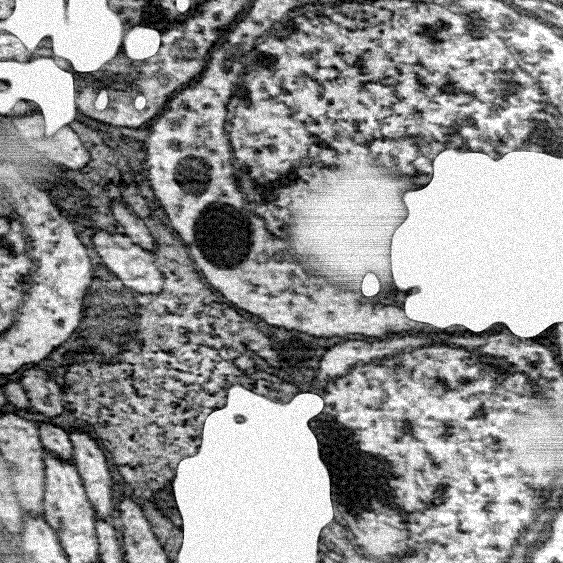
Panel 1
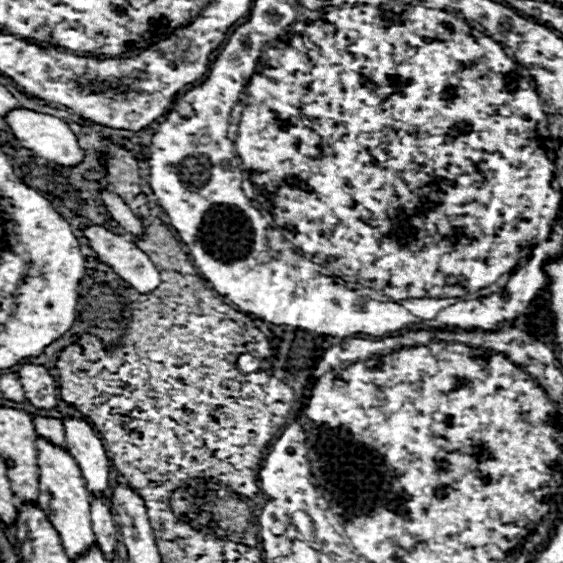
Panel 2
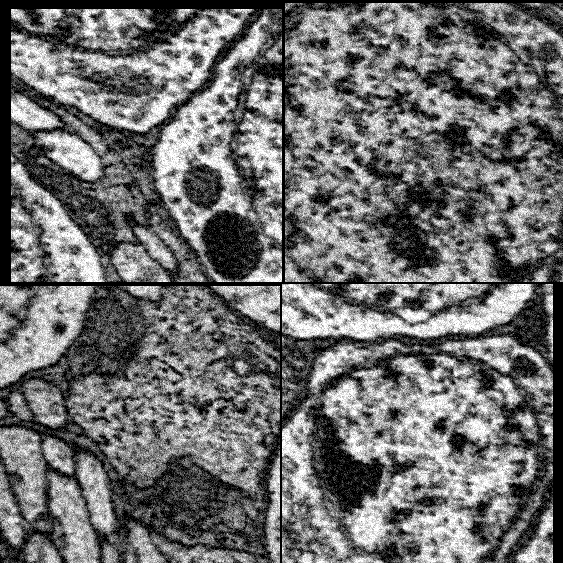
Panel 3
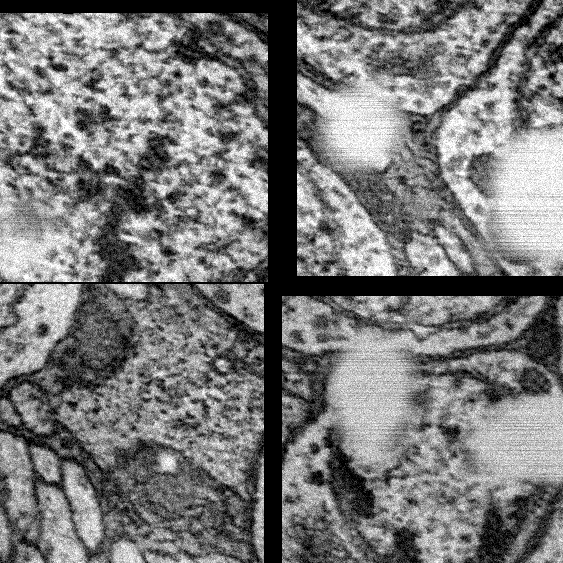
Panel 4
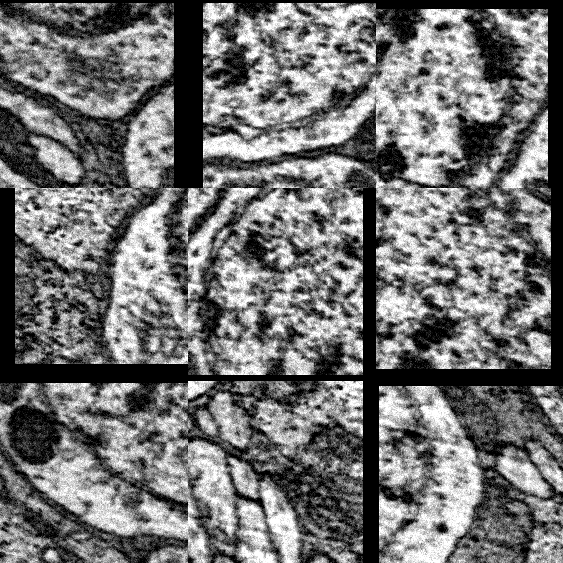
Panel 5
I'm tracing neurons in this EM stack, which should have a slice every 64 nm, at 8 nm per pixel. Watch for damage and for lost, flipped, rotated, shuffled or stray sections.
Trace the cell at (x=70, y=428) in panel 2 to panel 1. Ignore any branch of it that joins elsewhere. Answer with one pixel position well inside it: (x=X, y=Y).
(x=90, y=460)

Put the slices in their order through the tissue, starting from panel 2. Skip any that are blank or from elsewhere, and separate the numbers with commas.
2, 1, 3, 4, 5

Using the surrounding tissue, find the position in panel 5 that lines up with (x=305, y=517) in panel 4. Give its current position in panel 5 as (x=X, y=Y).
(x=132, y=303)

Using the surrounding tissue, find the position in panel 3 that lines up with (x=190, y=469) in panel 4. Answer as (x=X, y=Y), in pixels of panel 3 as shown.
(x=206, y=471)

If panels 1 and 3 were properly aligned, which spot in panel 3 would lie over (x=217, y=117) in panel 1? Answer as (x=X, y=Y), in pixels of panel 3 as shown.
(x=227, y=126)

